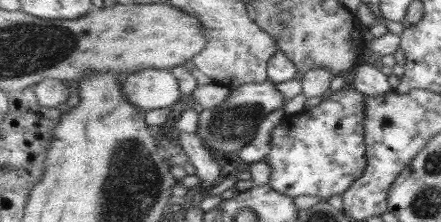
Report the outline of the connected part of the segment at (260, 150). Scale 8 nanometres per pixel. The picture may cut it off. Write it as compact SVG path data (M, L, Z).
M283 109L270 113L261 122L257 135L243 149L240 149L239 156L247 164L263 161L271 151L273 130L281 123L286 116Z

